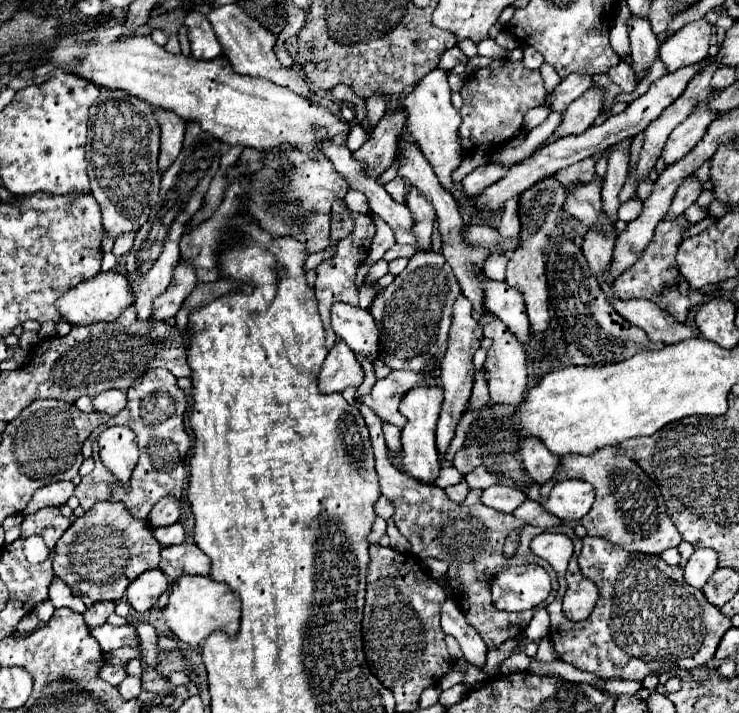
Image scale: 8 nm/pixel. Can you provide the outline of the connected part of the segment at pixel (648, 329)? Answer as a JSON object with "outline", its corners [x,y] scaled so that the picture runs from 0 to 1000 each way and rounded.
{"outline":[[[823,418],[828,432],[853,454],[869,460],[882,480],[915,482],[939,471],[939,463],[915,452],[904,438],[880,421],[839,421]]]}

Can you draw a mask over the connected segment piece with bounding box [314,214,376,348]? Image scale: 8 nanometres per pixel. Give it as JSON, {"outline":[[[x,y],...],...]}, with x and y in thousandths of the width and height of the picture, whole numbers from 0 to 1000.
{"outline":[[[476,300],[479,306],[479,325],[476,331],[460,337],[457,342],[457,351],[455,351],[455,359],[436,367],[428,381],[430,381],[430,390],[428,390],[425,405],[428,421],[430,421],[430,433],[433,446],[438,452],[438,463],[441,463],[441,485],[449,488],[452,480],[455,480],[455,468],[447,457],[447,432],[452,424],[468,424],[468,426],[484,426],[484,404],[479,398],[479,387],[482,387],[482,379],[487,376],[487,370],[493,370],[495,359],[498,359],[498,351],[501,351],[501,339],[506,334],[506,325],[509,325],[509,317],[503,311],[503,303],[495,300]]]}

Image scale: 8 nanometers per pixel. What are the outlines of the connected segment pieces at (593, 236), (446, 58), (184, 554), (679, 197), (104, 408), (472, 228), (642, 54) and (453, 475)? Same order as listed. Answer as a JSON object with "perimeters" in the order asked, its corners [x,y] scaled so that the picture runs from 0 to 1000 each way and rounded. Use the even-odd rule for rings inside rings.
{"perimeters":[[[[804,320],[793,325],[790,339],[788,339],[788,353],[790,353],[790,359],[793,359],[796,370],[798,370],[798,379],[812,393],[812,401],[815,401],[815,407],[817,407],[820,415],[831,415],[828,398],[817,398],[812,387],[817,384],[817,376],[820,376],[820,370],[828,362],[831,339],[834,339],[834,331],[828,331],[828,334],[825,331],[817,331],[817,328],[806,325]]],[[[614,65],[614,67],[609,67],[609,70],[604,70],[601,76],[598,76],[598,81],[595,81],[595,87],[593,87],[593,95],[601,95],[604,101],[609,101],[620,87],[625,87],[625,84],[631,84],[631,79],[622,73],[622,67],[620,65]]],[[[241,763],[219,769],[219,785],[214,797],[238,816],[244,808],[284,808],[284,783],[265,763]]],[[[939,244],[931,247],[931,250],[920,258],[920,264],[915,266],[915,272],[912,272],[909,289],[907,289],[907,295],[904,295],[904,309],[912,309],[912,306],[923,303],[926,295],[928,295],[931,289],[936,289],[936,286],[945,281],[947,272],[950,272],[950,255],[945,255]]],[[[143,547],[124,558],[124,569],[133,578],[143,578],[143,581],[154,583],[162,578],[162,572],[171,569],[171,553],[165,553],[162,547]]],[[[636,314],[628,320],[628,337],[633,342],[654,345],[662,352],[662,355],[671,352],[671,337],[677,335],[677,328],[671,320],[659,316]]],[[[853,22],[850,28],[850,53],[853,53],[853,79],[858,84],[858,101],[863,112],[871,109],[871,98],[882,93],[890,76],[890,56],[880,39],[880,28],[869,22]]],[[[604,651],[598,659],[595,659],[595,668],[590,670],[590,676],[587,676],[587,682],[593,682],[593,684],[606,684],[606,682],[612,682],[612,679],[620,679],[625,670],[622,670],[622,665],[617,662],[617,656],[612,656],[609,651]]]]}

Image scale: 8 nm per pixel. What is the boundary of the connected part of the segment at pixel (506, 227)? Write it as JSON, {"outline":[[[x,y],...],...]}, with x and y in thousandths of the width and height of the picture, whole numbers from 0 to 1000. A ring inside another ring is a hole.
{"outline":[[[696,275],[696,278],[690,278],[690,281],[682,286],[679,311],[677,311],[677,320],[674,320],[682,334],[693,334],[693,331],[701,331],[701,328],[704,328],[701,286],[704,286],[704,275]]]}

